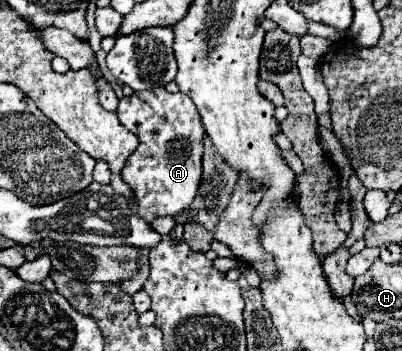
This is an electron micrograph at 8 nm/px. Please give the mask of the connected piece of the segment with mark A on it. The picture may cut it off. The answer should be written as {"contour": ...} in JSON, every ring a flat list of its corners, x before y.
{"contour":[[155,87,121,99,117,115,121,125,139,137,139,147,127,159,121,173,137,199,139,217,151,223,153,217,173,217,189,207,201,181,205,133,193,101,183,93,167,93,163,87]]}

